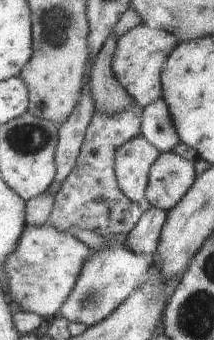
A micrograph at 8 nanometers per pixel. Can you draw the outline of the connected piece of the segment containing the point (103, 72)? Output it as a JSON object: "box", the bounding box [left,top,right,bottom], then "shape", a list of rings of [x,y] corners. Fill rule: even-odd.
{"box":[91,35,135,115],"shape":[[[113,35],[106,42],[91,70],[91,88],[97,103],[98,112],[110,115],[122,113],[135,103],[135,97],[117,78],[113,66],[114,58],[120,46],[120,39]]]}

